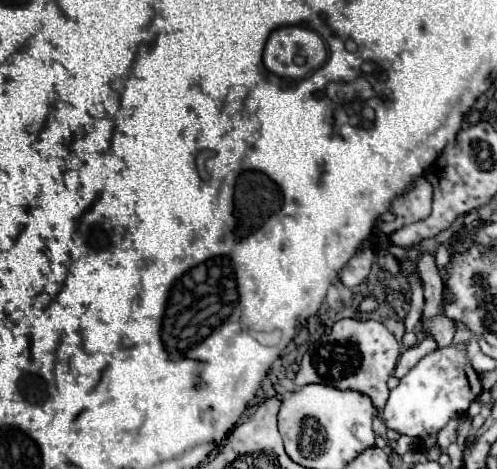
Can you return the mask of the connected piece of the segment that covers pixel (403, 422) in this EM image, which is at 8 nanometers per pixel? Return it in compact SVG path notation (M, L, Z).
M465 345L435 349L423 357L391 391L383 407L383 423L401 435L417 437L421 447L431 447L437 443L437 433L447 425L447 421L451 417L461 417L479 393L481 379L471 367Z

